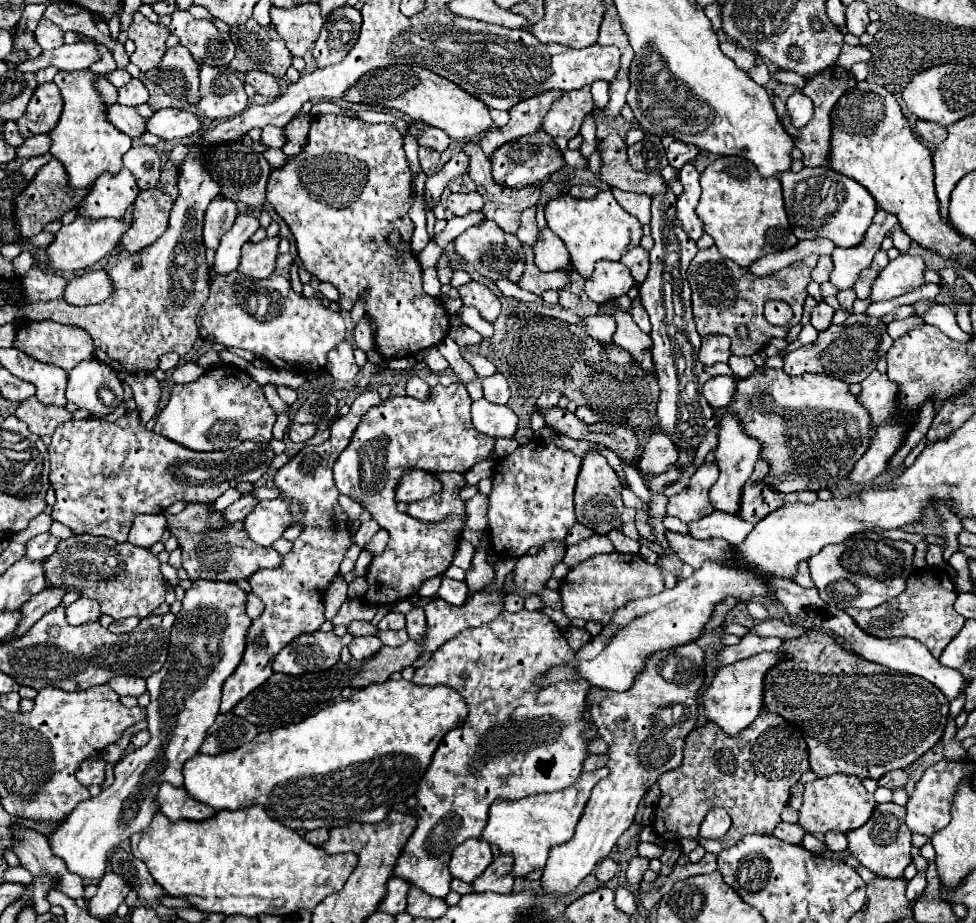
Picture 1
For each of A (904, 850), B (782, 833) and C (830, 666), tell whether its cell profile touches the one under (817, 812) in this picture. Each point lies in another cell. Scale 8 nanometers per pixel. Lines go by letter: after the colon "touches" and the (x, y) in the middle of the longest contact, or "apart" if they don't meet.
A: touches (864, 822)
B: touches (802, 827)
C: touches (840, 772)

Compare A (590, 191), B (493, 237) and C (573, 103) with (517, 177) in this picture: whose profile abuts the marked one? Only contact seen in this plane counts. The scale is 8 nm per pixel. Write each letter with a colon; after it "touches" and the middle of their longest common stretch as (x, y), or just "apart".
A: apart
B: apart
C: touches (547, 133)

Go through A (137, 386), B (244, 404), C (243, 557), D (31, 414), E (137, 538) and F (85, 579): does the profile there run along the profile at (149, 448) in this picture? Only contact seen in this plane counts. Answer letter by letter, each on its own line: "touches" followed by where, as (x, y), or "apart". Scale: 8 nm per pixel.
A: touches (139, 417)
B: touches (206, 451)
C: touches (198, 502)
D: touches (59, 425)
E: touches (139, 515)
F: touches (102, 536)

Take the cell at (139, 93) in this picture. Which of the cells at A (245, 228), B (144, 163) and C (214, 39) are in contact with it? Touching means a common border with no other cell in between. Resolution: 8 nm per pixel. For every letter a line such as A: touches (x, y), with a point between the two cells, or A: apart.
A: apart
B: apart
C: apart

